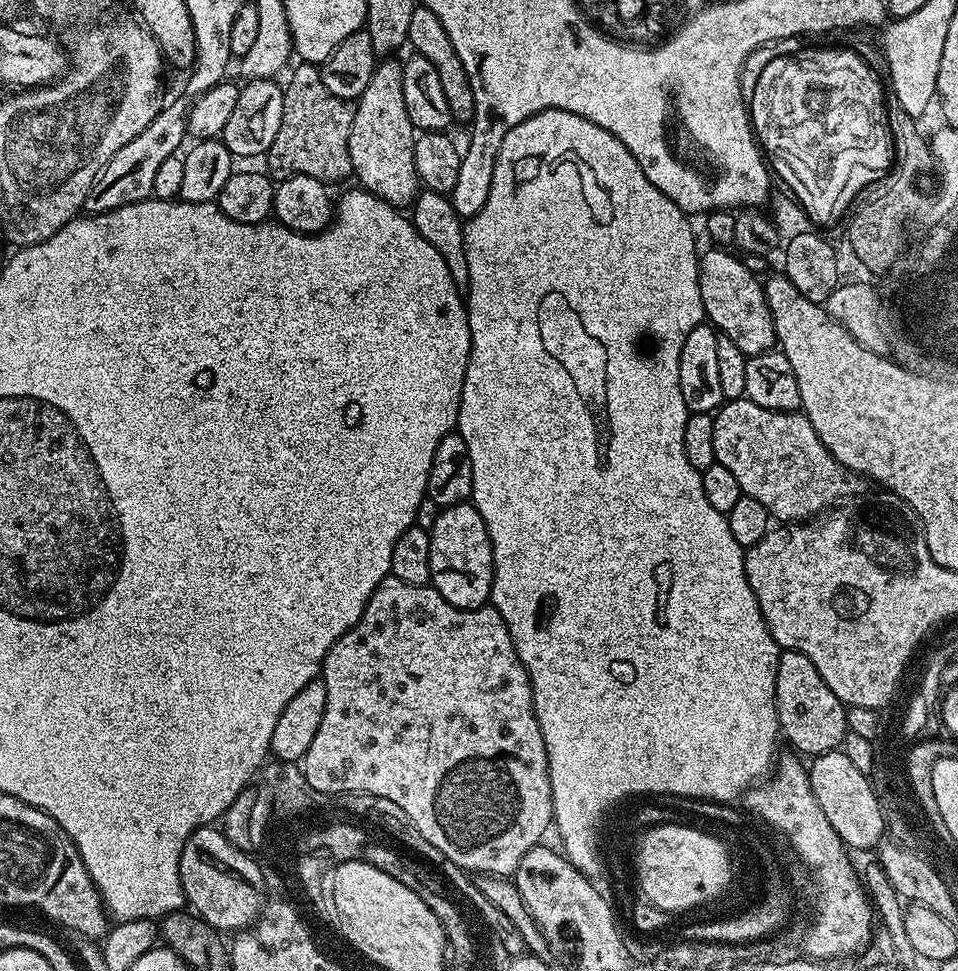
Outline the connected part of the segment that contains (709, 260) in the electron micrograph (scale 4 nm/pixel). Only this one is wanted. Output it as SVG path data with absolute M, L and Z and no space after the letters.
M720 246L709 249L705 256L703 253L699 257L700 293L707 323L719 335L730 338L730 342L734 342L734 346L738 346L744 356L757 356L773 351L778 344L776 330L770 306L766 302L764 285L757 273L751 272L739 255L731 256L728 250Z

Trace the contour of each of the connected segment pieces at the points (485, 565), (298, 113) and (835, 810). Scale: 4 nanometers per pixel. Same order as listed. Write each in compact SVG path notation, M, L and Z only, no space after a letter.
M471 502L455 504L449 508L439 509L437 520L429 531L430 538L430 570L431 587L446 598L455 608L483 608L489 603L492 594L492 543L490 534L486 530L486 522L482 522L482 514Z
M297 63L297 68L291 69L292 77L283 89L284 105L282 106L281 126L278 129L277 137L274 138L273 145L270 146L267 156L269 160L268 173L273 181L285 180L287 176L297 176L306 174L310 178L318 178L325 182L332 180L344 180L347 176L353 175L352 163L350 162L350 126L352 125L353 105L342 98L334 98L326 86L322 86L320 69L317 65Z
M844 751L823 752L815 757L808 768L808 777L814 798L818 798L818 806L822 806L830 826L834 826L849 849L870 849L870 842L879 845L885 839L886 827L878 798L870 781L863 776L862 770L850 763Z

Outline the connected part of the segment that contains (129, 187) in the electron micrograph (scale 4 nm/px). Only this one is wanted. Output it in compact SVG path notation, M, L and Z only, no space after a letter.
M176 100L173 104L165 103L160 113L134 138L134 142L126 142L114 158L110 158L107 166L98 174L98 178L90 186L84 199L83 211L88 214L98 212L112 212L127 204L136 204L140 200L147 200L152 196L154 174L158 174L158 166L166 162L166 158L177 155L179 146L186 140L186 121L188 118L189 101Z

